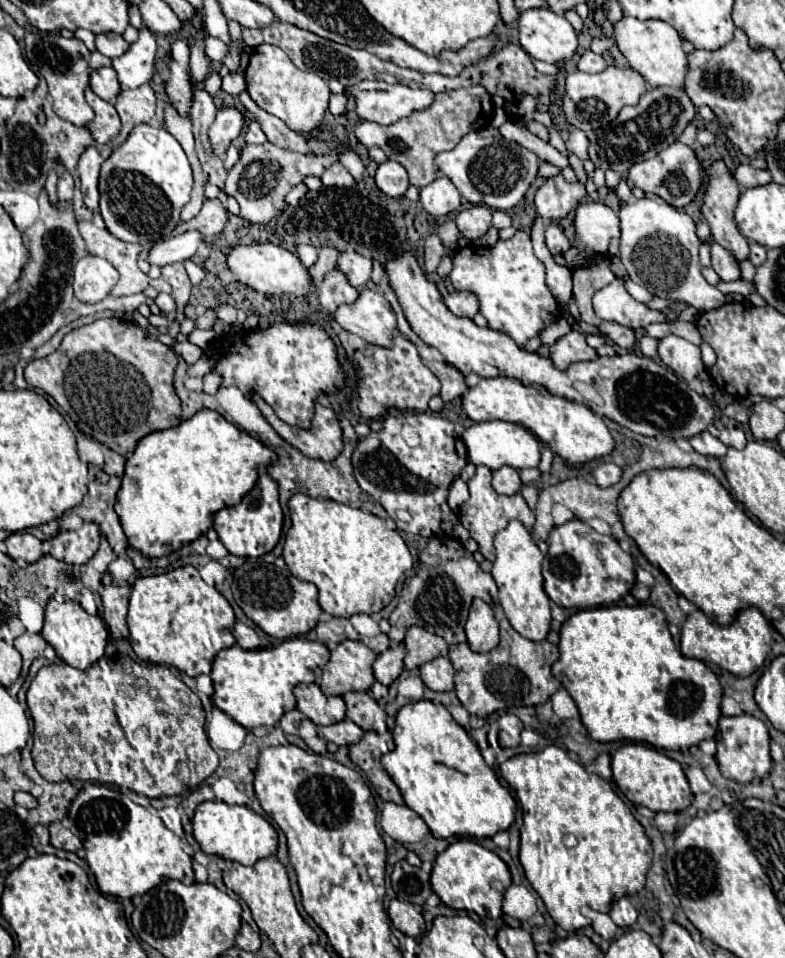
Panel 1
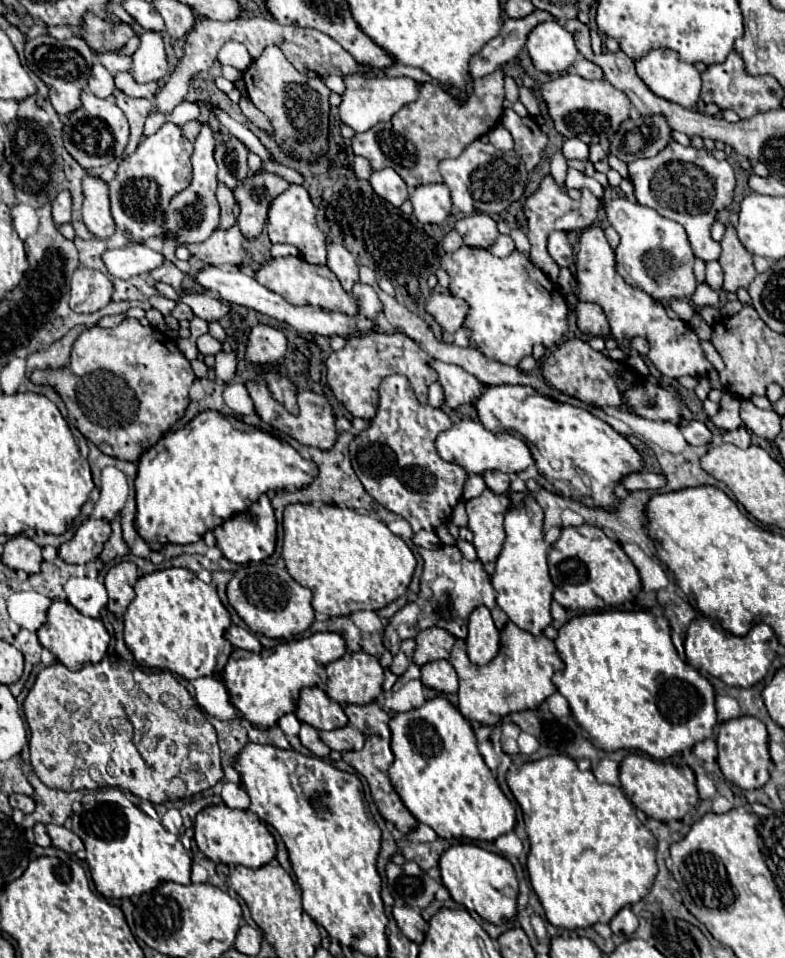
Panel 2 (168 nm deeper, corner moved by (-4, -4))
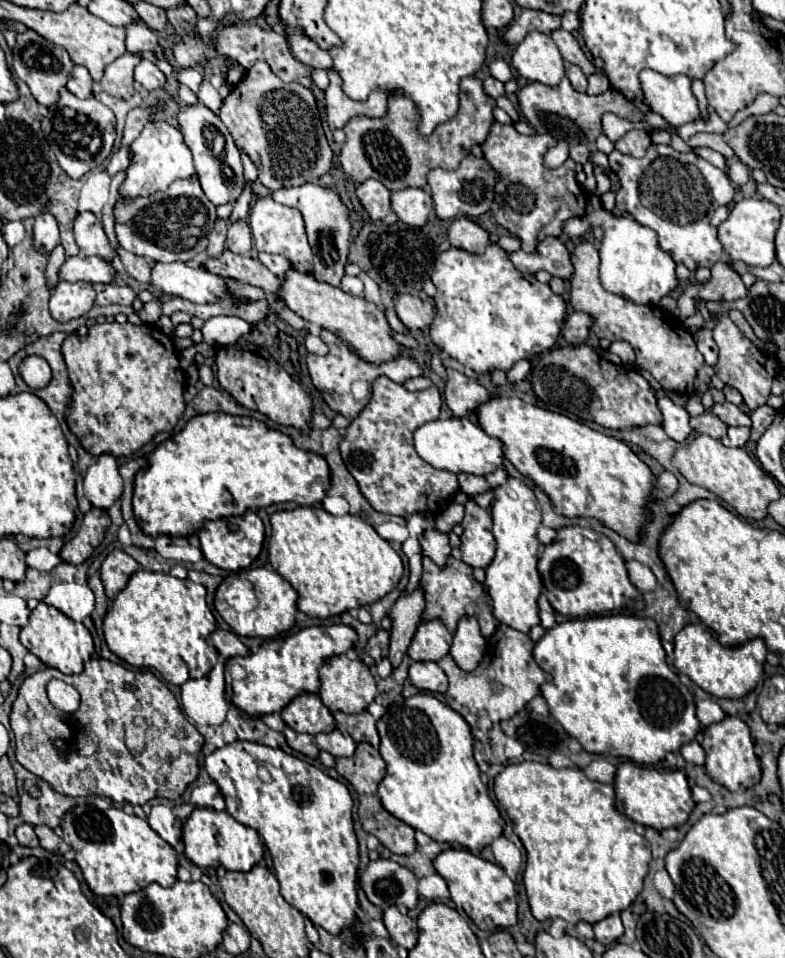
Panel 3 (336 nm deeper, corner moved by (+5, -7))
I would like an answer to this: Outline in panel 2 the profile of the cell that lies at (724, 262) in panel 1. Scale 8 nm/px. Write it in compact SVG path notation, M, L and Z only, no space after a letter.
M707 262L705 282L707 282L713 290L721 290L721 286L723 286L723 270L721 270L719 262Z

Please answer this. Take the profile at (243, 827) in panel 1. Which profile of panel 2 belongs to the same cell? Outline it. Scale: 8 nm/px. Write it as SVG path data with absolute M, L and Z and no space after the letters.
M225 804L207 806L197 814L193 830L197 848L213 862L259 868L275 858L275 838L271 836L267 826L261 824L259 818L249 810L233 810Z

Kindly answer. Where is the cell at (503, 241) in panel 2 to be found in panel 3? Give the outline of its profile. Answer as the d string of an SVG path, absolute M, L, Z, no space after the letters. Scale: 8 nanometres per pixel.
M546 237L540 241L536 251L532 255L524 253L522 249L508 253L510 261L520 273L536 273L540 269L548 271L554 277L560 279L570 279L572 275L572 263L570 263L570 253L566 245L558 237Z

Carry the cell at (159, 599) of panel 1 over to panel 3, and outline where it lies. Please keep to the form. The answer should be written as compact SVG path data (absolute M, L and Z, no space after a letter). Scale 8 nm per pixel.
M136 571L126 589L120 591L110 611L104 617L104 639L112 653L116 653L122 661L132 667L148 667L156 669L168 683L182 685L192 677L204 677L218 661L218 651L210 645L210 633L216 629L216 619L206 605L206 589L190 579L178 579L168 573L152 573L152 571Z

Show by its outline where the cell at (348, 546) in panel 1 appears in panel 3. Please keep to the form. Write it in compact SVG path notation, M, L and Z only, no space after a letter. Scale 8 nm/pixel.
M298 507L292 511L276 511L272 517L272 537L268 543L272 567L298 591L298 609L312 617L332 617L348 609L360 609L380 601L400 581L404 565L400 555L382 539L372 525L354 515L334 517L320 507Z

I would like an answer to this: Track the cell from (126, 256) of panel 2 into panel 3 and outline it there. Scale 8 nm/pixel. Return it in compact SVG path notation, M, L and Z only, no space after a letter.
M84 253L66 259L60 269L64 281L88 281L88 283L112 283L118 277L112 261L102 261L102 257L88 257Z

